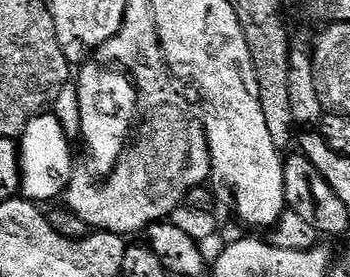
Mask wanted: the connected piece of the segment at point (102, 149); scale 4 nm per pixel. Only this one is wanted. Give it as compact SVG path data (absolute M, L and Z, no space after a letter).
M84 63L78 69L80 71L78 80L77 77L75 80L75 88L77 84L77 104L79 106L79 126L89 154L89 160L94 168L92 171L96 175L106 176L110 172L113 172L114 166L117 165L118 159L128 145L133 125L138 115L138 91L133 85L132 79L126 73L119 70L116 70L117 72L107 70L103 66L93 63Z

